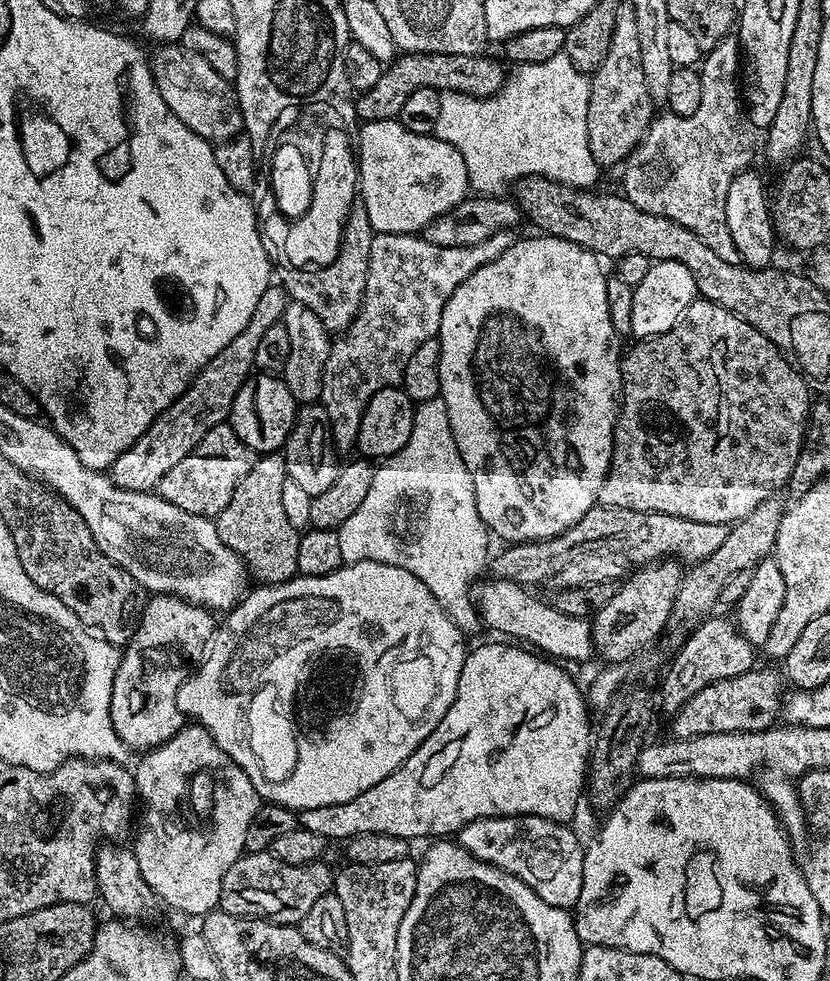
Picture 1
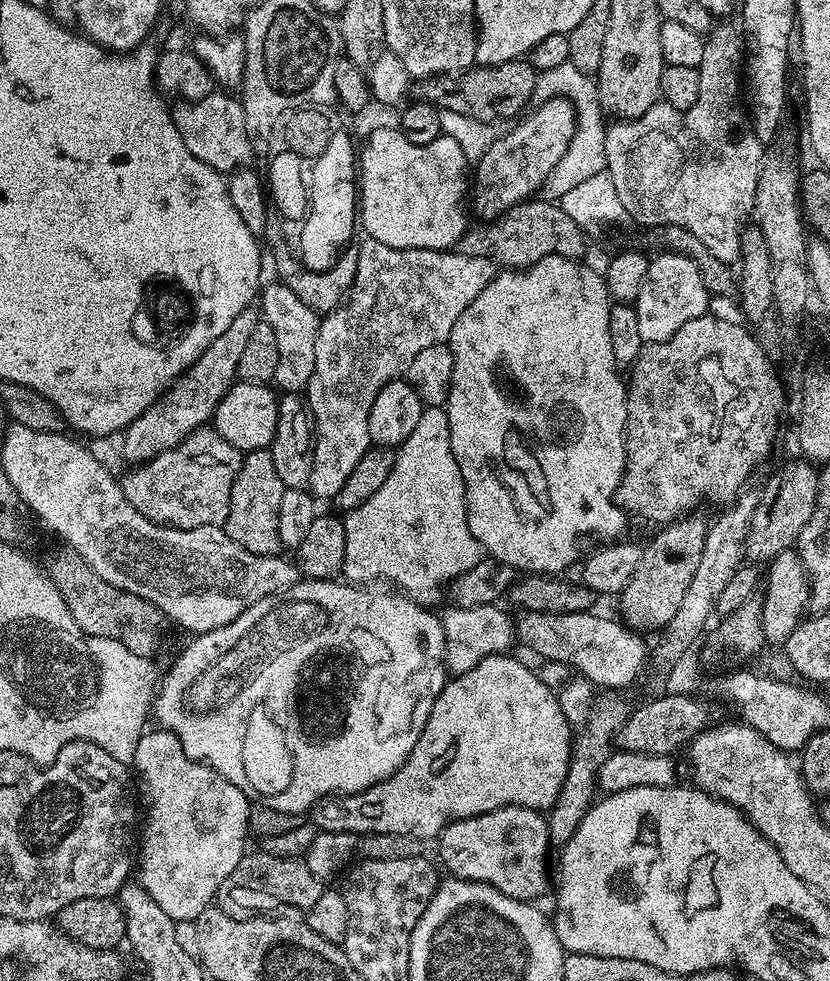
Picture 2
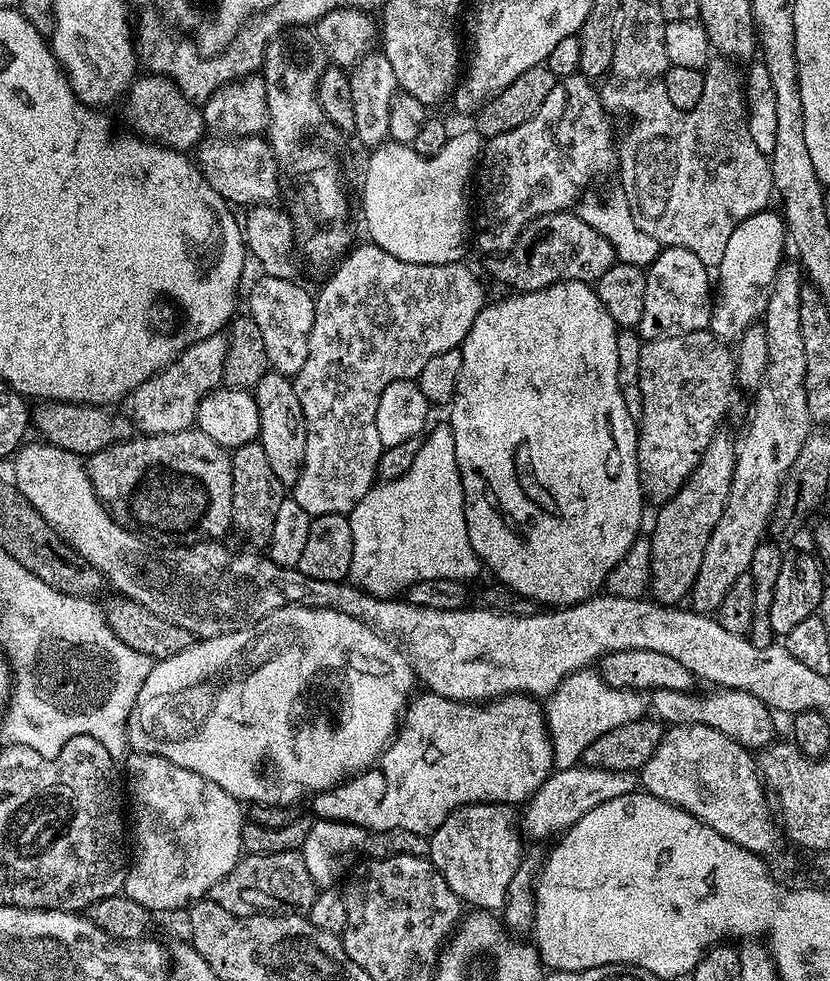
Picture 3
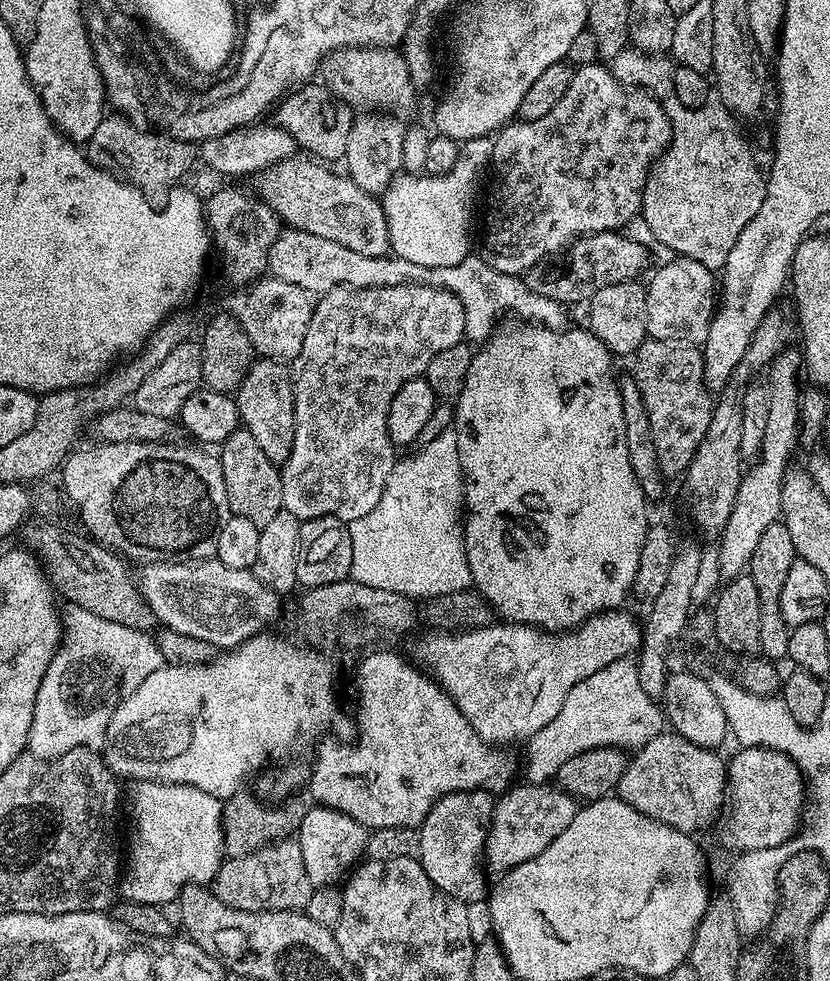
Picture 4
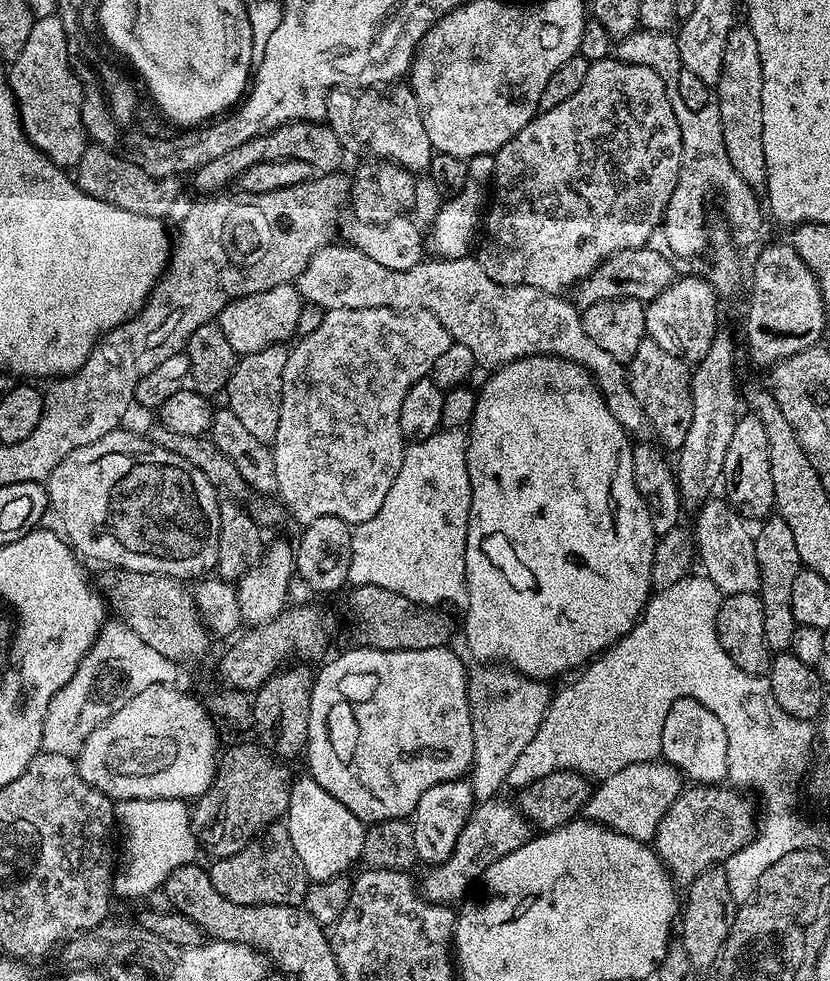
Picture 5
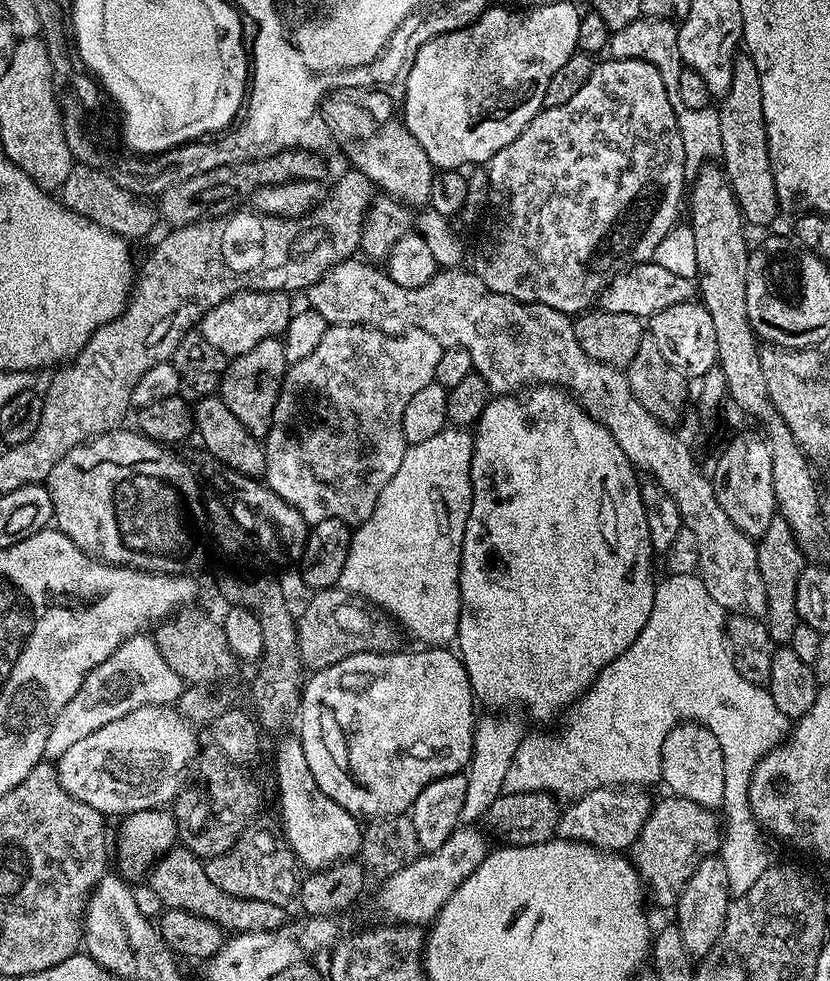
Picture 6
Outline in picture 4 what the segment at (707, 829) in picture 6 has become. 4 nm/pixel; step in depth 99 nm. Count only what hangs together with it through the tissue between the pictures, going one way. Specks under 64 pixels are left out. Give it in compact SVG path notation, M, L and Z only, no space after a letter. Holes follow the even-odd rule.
M740 748L733 754L732 760L727 761L728 783L726 785L726 816L728 812L728 821L724 824L720 836L732 848L737 848L737 853L746 853L748 851L766 850L768 847L782 846L789 839L796 835L802 827L802 809L806 804L806 781L800 772L800 767L791 760L785 752L779 752L773 748Z

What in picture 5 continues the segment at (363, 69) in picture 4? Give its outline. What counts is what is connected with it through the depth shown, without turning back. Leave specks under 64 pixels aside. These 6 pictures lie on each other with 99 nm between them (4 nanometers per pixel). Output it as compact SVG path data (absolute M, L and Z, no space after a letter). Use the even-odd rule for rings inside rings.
M400 82L385 96L376 92L364 92L355 96L345 86L332 88L326 98L326 123L334 130L345 153L369 152L369 157L379 158L405 168L413 174L427 173L434 155L430 134L422 126L422 114L418 110L418 98L407 83Z

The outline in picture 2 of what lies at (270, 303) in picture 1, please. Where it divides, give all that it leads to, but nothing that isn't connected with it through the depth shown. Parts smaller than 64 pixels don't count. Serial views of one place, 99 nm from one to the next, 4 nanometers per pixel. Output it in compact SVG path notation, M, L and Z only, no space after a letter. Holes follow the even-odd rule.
M249 306L230 322L226 334L214 338L210 346L190 365L170 387L140 416L128 425L123 433L124 456L129 465L144 464L158 454L178 446L196 428L203 428L215 417L218 402L237 383L238 357L246 350L246 342L254 326L262 323L262 316L255 307Z

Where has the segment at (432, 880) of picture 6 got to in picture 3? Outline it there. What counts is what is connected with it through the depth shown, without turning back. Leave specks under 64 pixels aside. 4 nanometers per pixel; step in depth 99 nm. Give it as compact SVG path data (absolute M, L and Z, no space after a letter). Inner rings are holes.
M577 766L553 771L552 775L547 776L542 782L539 790L523 805L523 831L527 835L529 832L536 840L563 834L578 822L578 818L582 818L582 814L590 814L594 806L602 806L602 802L610 802L610 798L622 798L622 794L630 794L637 791L637 788L638 776L632 770L623 772L622 770Z

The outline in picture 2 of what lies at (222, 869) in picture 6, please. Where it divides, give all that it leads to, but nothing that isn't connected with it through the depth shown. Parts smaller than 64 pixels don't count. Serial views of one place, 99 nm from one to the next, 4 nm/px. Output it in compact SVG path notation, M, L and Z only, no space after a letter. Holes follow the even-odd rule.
M256 850L249 851L238 862L238 866L234 866L216 892L215 903L228 916L242 920L251 920L257 914L276 918L283 913L280 912L283 908L293 908L296 914L307 914L324 890L322 880L310 872L303 859L278 858L274 854Z

